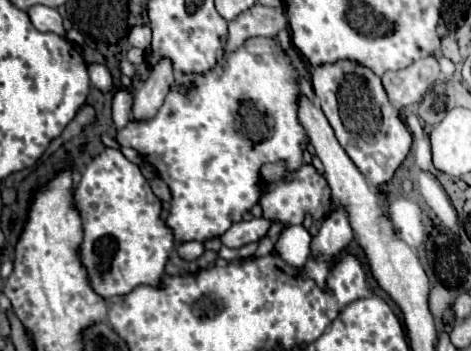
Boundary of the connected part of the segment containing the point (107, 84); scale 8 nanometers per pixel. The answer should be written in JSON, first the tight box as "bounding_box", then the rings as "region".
{"bounding_box":[87,64,113,92],"region":[[[89,64],[87,68],[89,68],[91,84],[95,88],[99,88],[101,92],[111,92],[113,90],[113,76],[107,70],[107,66],[103,66],[103,64]]]}

